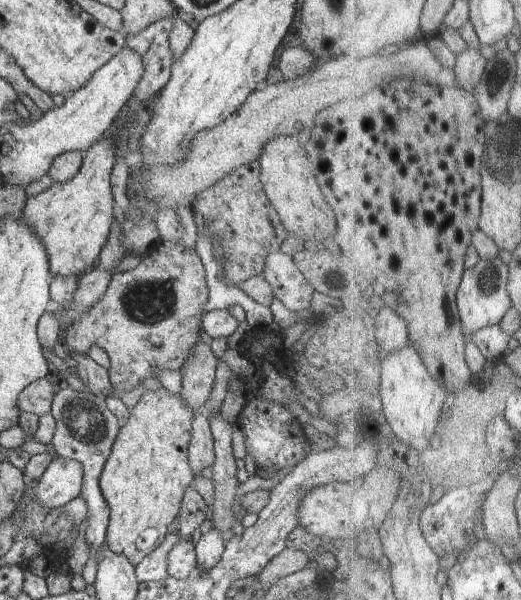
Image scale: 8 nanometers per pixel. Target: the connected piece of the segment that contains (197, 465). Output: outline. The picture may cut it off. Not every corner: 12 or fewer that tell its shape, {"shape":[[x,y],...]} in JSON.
{"shape":[[208,418],[192,420],[188,461],[199,474],[214,461]]}

